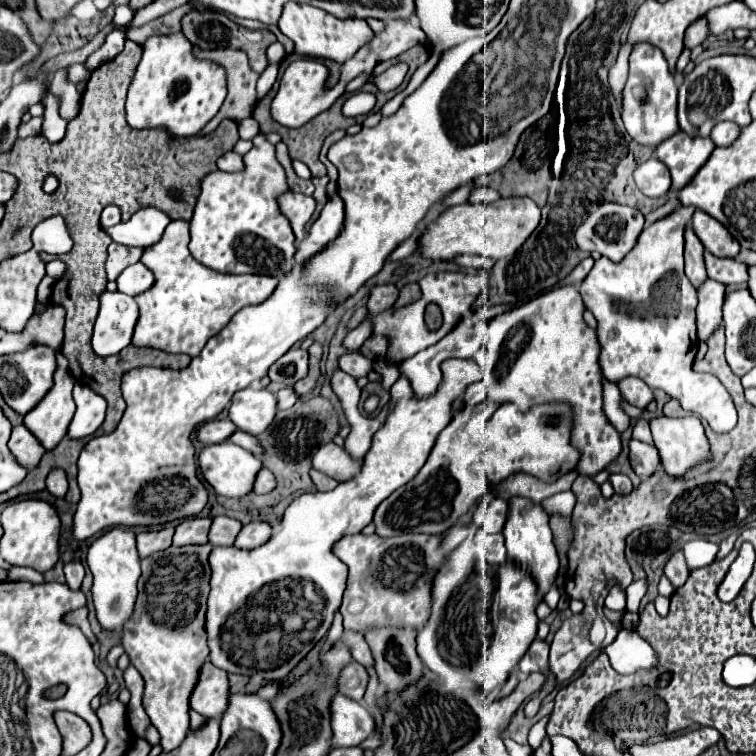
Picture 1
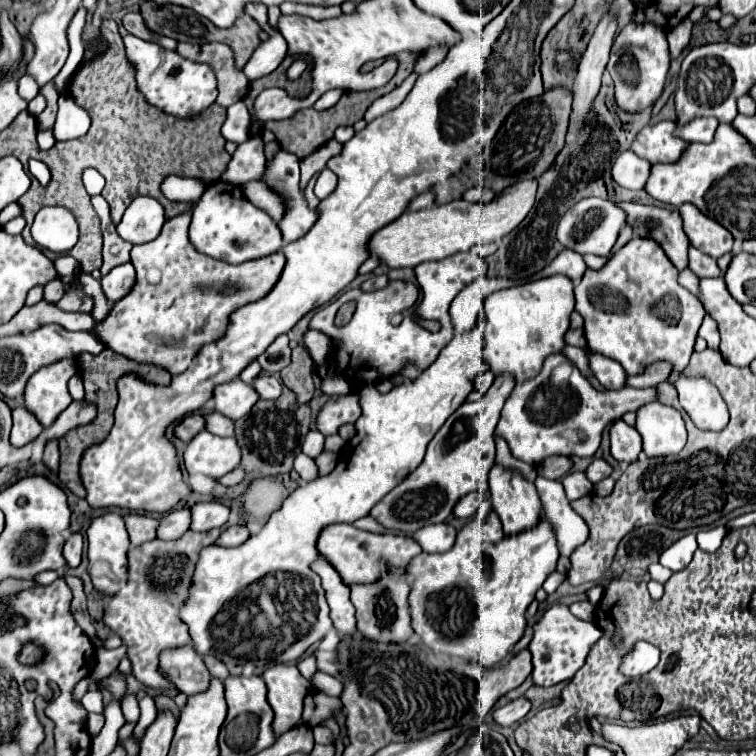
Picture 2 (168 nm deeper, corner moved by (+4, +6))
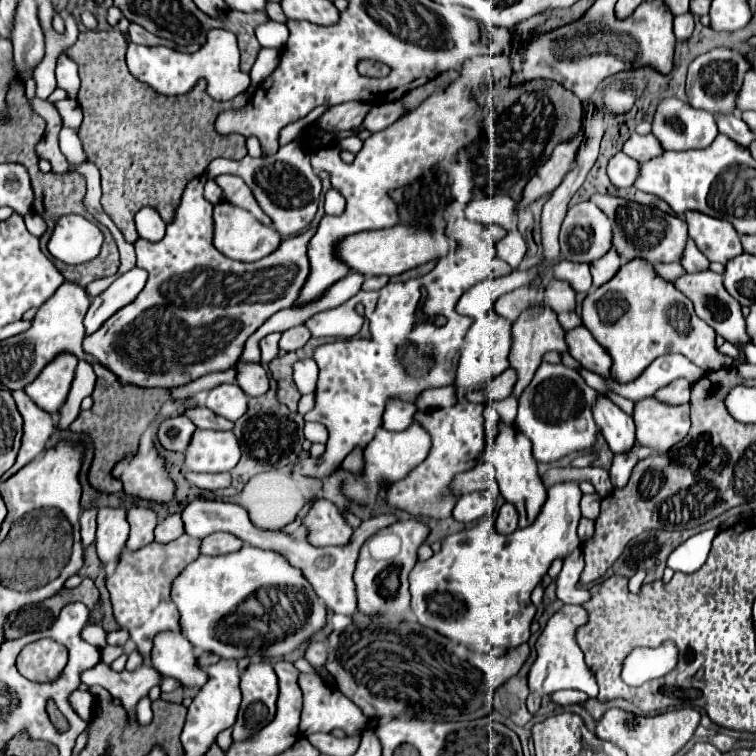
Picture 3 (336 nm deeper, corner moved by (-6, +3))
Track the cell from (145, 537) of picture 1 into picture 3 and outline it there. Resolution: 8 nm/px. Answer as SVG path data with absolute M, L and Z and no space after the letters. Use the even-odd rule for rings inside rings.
M130 507L128 509L130 535L126 541L126 549L138 551L154 541L154 527L158 523L156 513L148 507Z

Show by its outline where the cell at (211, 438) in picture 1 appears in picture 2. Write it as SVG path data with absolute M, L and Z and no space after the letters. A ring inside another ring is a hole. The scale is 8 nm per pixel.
M200 412L186 416L178 426L176 426L176 436L182 442L190 442L190 438L194 438L200 430L204 430L204 416Z

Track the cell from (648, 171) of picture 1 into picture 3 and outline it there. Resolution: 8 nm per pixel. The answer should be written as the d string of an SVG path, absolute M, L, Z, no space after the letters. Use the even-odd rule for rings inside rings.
M616 153L614 157L610 157L606 173L608 173L612 185L632 187L634 179L638 177L638 167L640 167L640 163L634 161L632 157L626 157L624 153Z

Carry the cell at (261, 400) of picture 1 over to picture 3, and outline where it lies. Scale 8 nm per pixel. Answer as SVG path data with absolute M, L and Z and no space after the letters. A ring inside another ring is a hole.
M222 383L208 391L206 407L230 421L240 419L248 409L248 395L236 383Z

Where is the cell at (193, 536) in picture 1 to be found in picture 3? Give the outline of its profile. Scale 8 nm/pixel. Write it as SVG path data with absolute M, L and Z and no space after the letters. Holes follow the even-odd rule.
M168 515L154 529L154 539L158 543L170 543L170 541L178 539L180 535L184 535L184 527L182 527L182 521L180 521L180 515Z

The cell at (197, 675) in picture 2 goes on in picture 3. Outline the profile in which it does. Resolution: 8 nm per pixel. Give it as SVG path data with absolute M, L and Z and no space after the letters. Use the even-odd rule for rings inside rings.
M180 631L158 633L150 653L150 663L164 677L176 677L184 687L202 687L206 673L196 665L194 647L182 637Z

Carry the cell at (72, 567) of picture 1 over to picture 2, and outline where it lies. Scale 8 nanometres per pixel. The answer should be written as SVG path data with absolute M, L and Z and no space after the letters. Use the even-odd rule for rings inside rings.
M72 534L66 544L64 544L64 558L66 558L66 564L70 568L76 568L80 564L80 558L82 558L82 536L80 534Z

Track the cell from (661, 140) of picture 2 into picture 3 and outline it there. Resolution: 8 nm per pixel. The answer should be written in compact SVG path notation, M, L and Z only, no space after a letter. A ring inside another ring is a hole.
M632 133L630 139L624 143L622 151L636 159L638 163L644 163L644 161L650 161L652 157L658 157L662 153L662 147L660 143L656 141L656 137L652 135L638 135L638 133Z

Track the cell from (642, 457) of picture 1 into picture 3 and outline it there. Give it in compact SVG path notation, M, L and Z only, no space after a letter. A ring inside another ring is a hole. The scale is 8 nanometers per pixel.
M606 395L594 401L594 421L612 453L626 453L634 445L634 421Z

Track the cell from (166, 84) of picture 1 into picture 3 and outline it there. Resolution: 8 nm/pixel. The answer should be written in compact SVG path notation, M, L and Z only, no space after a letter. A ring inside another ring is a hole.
M212 29L208 33L206 45L202 45L196 53L182 53L168 47L144 47L130 43L126 53L126 63L130 73L150 85L154 91L162 95L182 95L188 93L200 77L206 77L208 81L208 95L216 101L230 101L238 93L244 93L250 85L250 77L240 71L240 51L234 33L226 29Z

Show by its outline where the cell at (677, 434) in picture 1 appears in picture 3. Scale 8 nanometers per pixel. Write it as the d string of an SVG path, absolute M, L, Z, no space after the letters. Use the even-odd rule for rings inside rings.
M646 397L634 405L632 419L636 423L636 443L666 453L686 437L690 405L666 405L656 401L656 397Z

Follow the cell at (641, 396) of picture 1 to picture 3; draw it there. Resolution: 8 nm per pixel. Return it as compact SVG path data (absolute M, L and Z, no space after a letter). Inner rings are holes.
M578 327L578 329L570 329L566 331L566 345L568 345L568 353L588 371L594 371L598 375L606 375L610 377L610 365L612 359L608 357L608 353L598 345L598 341L594 341L594 337L590 335L590 331L586 327Z

